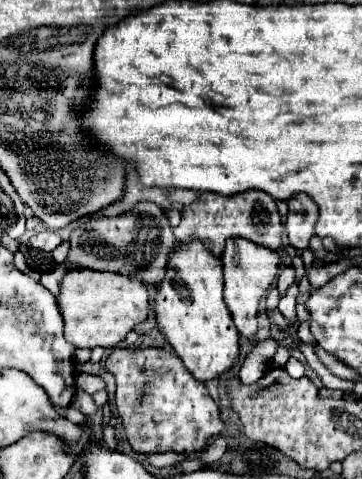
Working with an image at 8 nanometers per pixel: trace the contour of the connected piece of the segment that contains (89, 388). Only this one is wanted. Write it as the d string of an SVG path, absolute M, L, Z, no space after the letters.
M80 372L76 376L76 388L82 390L82 392L88 392L88 394L94 394L98 390L104 390L104 380L96 374L86 374L86 372Z

